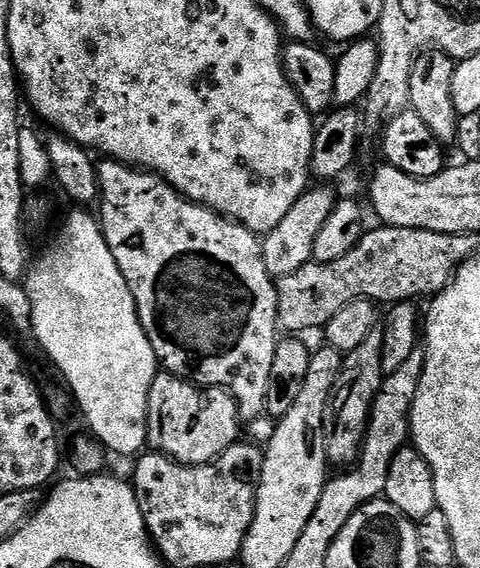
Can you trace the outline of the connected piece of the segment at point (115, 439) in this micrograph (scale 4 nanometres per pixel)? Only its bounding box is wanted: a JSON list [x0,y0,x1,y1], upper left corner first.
[25,210,157,458]

